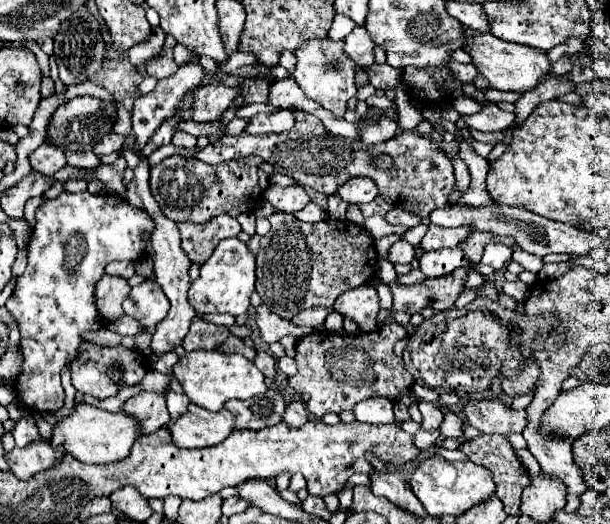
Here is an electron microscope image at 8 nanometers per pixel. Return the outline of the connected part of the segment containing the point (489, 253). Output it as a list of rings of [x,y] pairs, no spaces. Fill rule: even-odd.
[[[488,244],[488,246],[484,248],[484,256],[482,256],[481,263],[500,270],[510,258],[512,258],[512,250],[510,250],[508,246]]]

